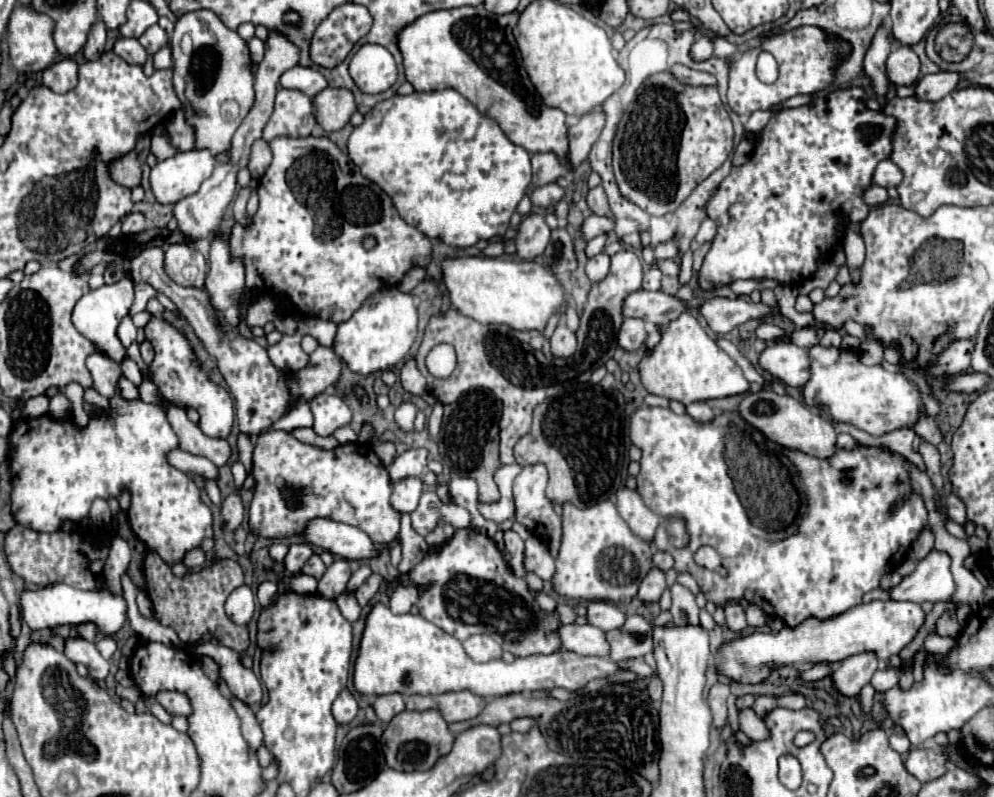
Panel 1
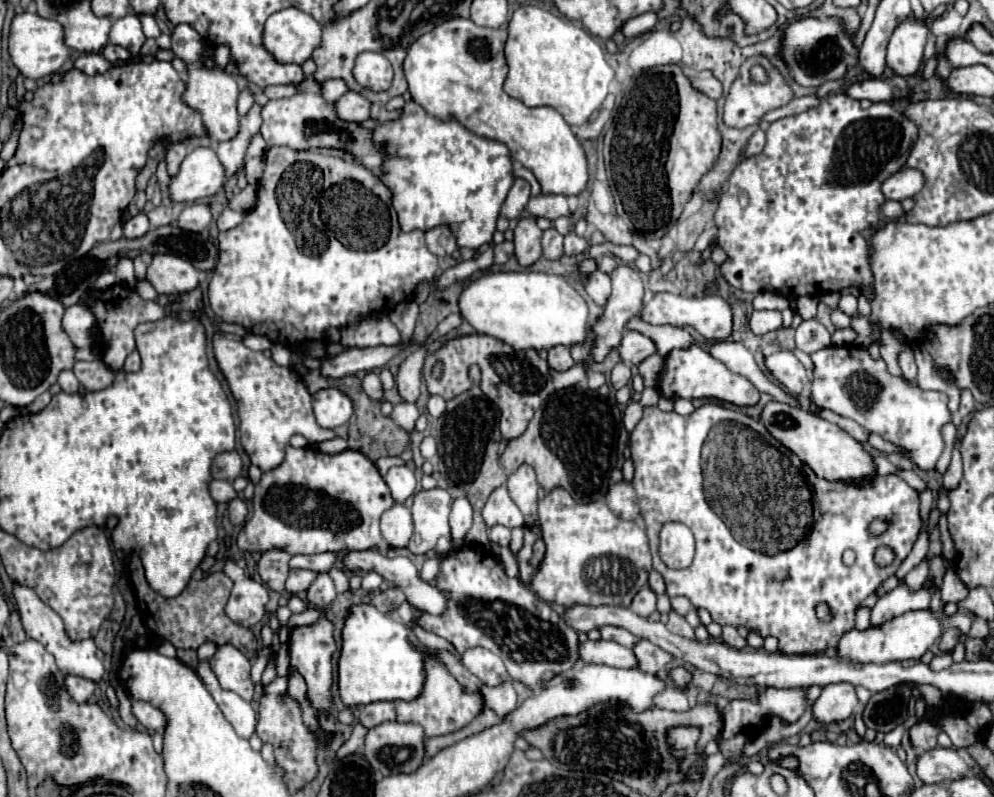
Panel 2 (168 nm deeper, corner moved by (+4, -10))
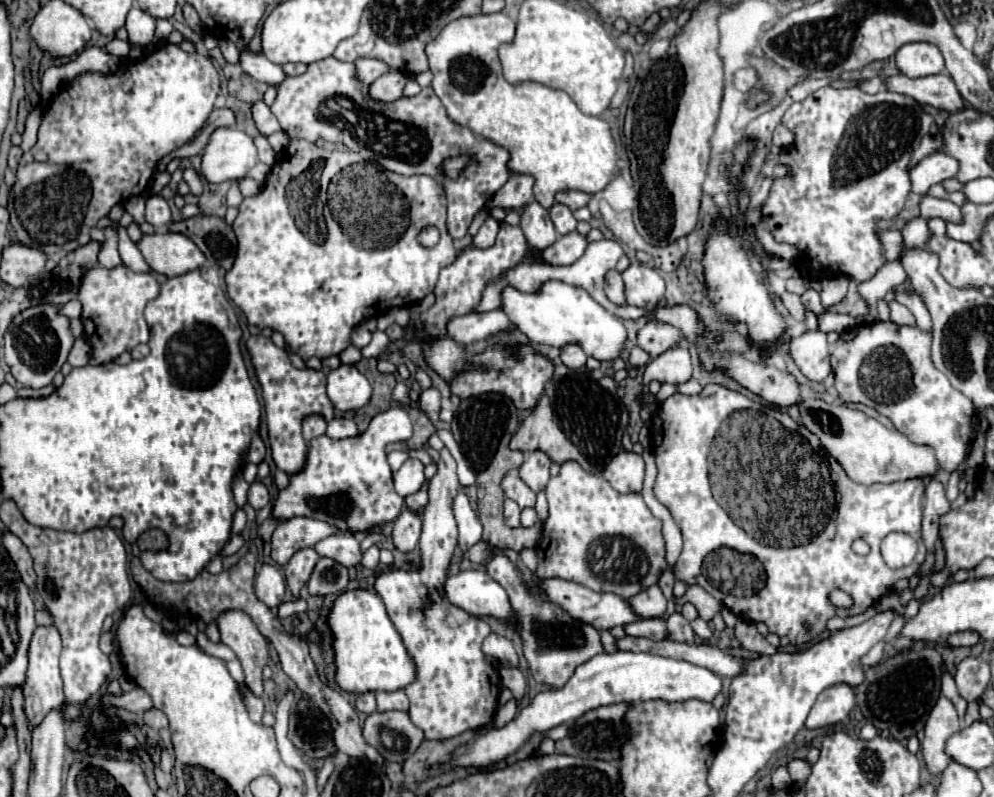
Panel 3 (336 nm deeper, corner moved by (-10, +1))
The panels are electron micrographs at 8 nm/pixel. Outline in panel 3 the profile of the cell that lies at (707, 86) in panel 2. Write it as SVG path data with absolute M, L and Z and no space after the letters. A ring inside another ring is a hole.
M745 67L745 69L737 69L735 73L733 73L733 77L731 77L731 83L733 83L733 87L735 89L739 89L739 91L743 91L743 93L749 93L751 91L751 87L755 85L755 71L751 69L751 67Z

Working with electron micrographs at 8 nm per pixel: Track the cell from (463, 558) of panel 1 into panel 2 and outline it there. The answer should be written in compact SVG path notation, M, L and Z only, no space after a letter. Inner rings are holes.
M469 546L449 552L443 558L437 588L451 594L449 610L441 616L423 614L419 626L453 642L459 654L473 646L485 646L507 662L507 670L513 678L521 676L523 684L533 690L545 686L547 676L555 678L567 674L579 660L577 632L569 628L551 606L545 608L545 602L521 584L519 578L509 578L489 552ZM461 606L467 610L471 622L477 622L485 632L473 628L473 624L461 616ZM533 676L537 676L537 680L531 680Z

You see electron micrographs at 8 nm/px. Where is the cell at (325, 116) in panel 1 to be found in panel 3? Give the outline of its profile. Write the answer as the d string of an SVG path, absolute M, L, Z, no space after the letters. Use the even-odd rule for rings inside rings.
M399 71L385 73L383 77L379 77L377 81L373 81L369 85L369 95L371 95L371 99L381 101L381 103L397 101L401 97L405 81L407 81L407 75L403 75Z

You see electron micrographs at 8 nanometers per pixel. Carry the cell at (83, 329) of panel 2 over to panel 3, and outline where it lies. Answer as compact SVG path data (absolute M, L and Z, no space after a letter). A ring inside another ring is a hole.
M71 299L67 305L63 305L63 307L61 307L61 313L63 313L63 315L67 315L69 319L81 319L83 309L81 309L81 303L79 303L77 299Z

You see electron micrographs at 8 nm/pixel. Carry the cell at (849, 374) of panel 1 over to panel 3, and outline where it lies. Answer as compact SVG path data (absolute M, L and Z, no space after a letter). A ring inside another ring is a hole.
M891 321L857 325L841 333L833 345L835 389L845 403L863 403L889 417L909 441L933 447L939 467L955 471L967 457L975 433L975 407L933 367L929 349L931 335L917 327L899 327Z

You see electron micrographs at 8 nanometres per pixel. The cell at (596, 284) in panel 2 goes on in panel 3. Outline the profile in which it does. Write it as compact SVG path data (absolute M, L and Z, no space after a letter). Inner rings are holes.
M617 269L607 271L605 275L605 293L607 297L617 303L617 305L625 305L625 293L623 293L623 279L621 273Z

